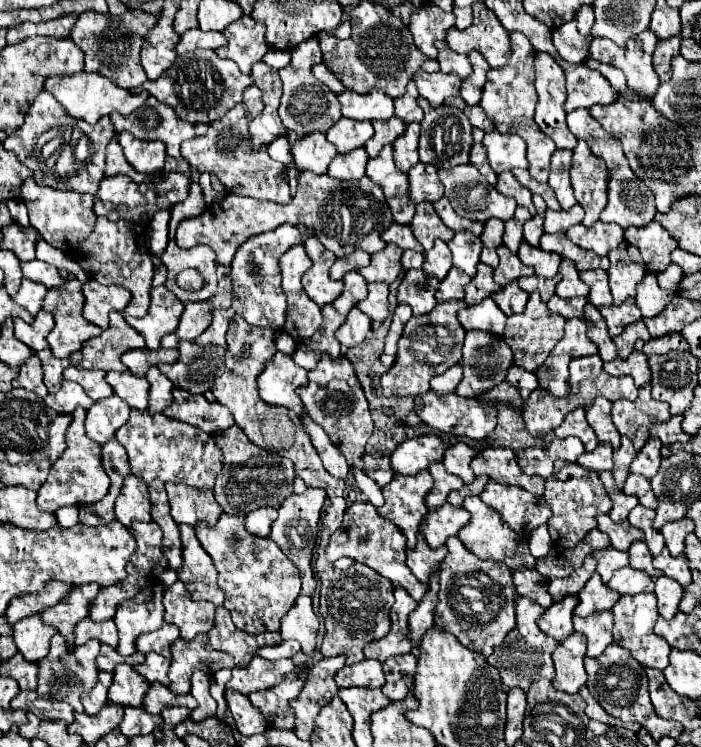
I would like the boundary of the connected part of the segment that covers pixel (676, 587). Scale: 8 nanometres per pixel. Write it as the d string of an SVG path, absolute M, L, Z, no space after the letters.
M669 577L655 579L655 595L659 601L659 615L663 619L671 619L679 611L679 603L683 599L683 587Z

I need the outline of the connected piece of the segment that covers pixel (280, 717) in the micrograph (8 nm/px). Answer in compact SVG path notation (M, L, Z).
M297 671L289 673L281 685L265 691L255 691L249 695L249 701L253 703L253 707L257 707L265 715L269 727L273 729L293 731L295 727L291 699L295 699L303 689L303 681L299 681L295 675Z

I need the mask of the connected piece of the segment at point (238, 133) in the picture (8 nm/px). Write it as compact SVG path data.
M249 85L249 103L239 103L225 117L209 123L209 131L203 137L189 139L181 145L181 157L195 167L199 173L215 173L221 183L227 187L227 193L247 195L261 201L289 203L289 183L287 169L283 163L269 157L267 147L261 151L249 151L249 123L263 109L261 91L255 85Z

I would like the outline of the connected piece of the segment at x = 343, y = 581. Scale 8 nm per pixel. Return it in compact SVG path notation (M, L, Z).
M317 559L315 567L317 567L317 577L321 581L321 615L325 619L325 629L327 629L323 645L321 645L321 653L323 653L323 657L345 655L347 663L359 663L365 659L363 647L389 633L389 627L391 627L389 611L393 607L393 585L389 583L389 579L385 579L383 575L375 573L373 569L369 569L361 563L355 563L353 567L349 567L345 571L333 571L333 567L327 559Z

